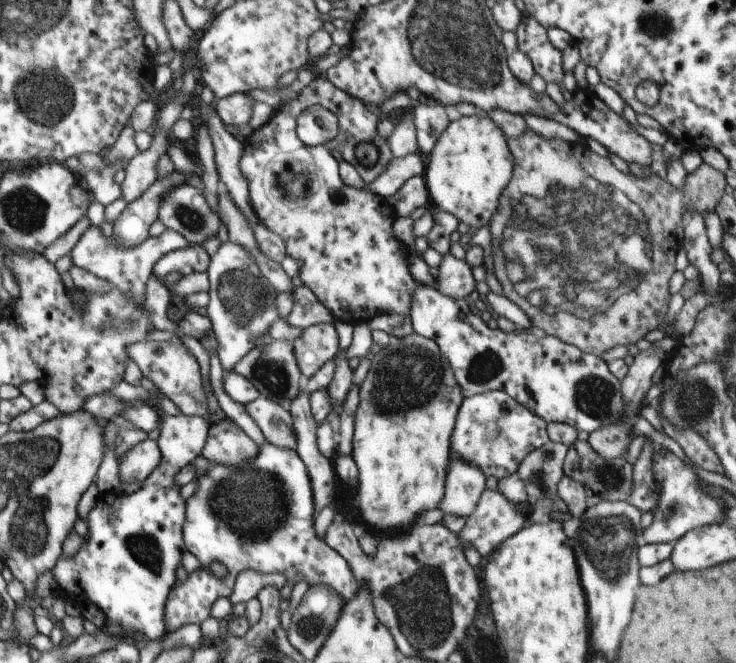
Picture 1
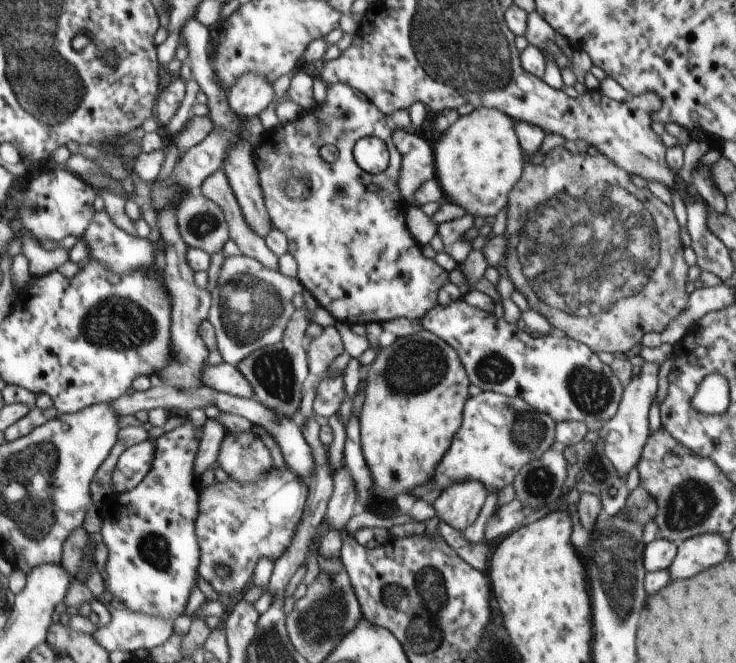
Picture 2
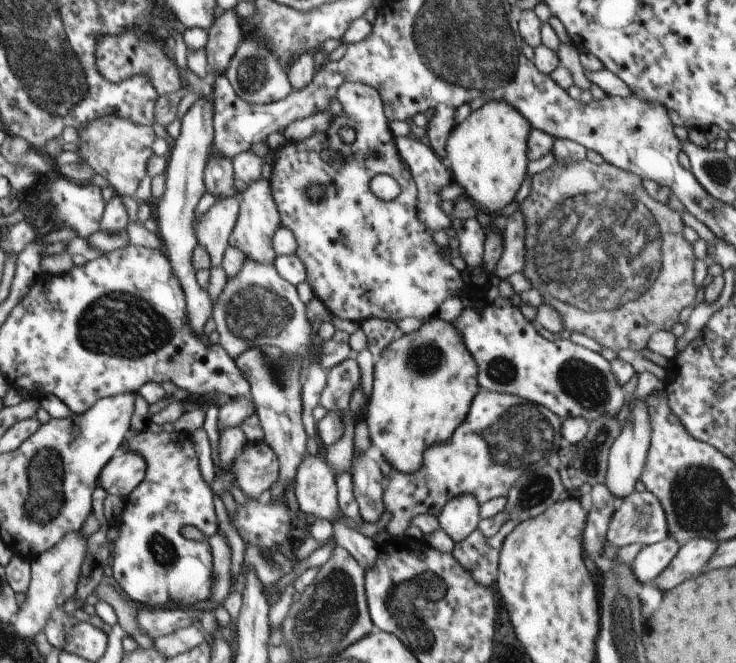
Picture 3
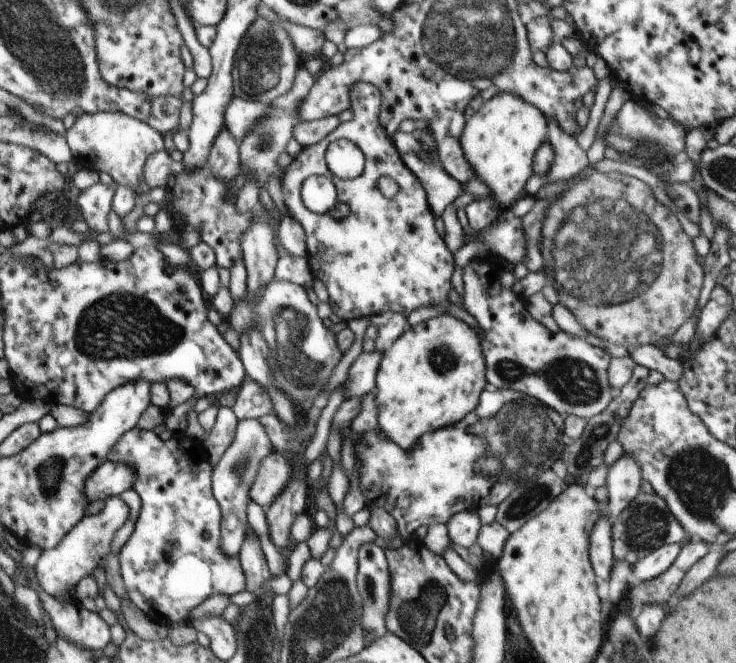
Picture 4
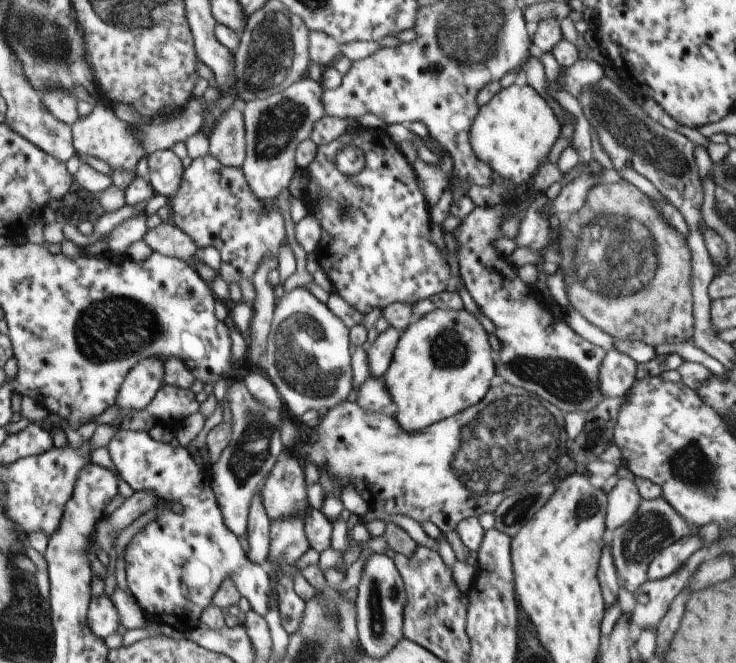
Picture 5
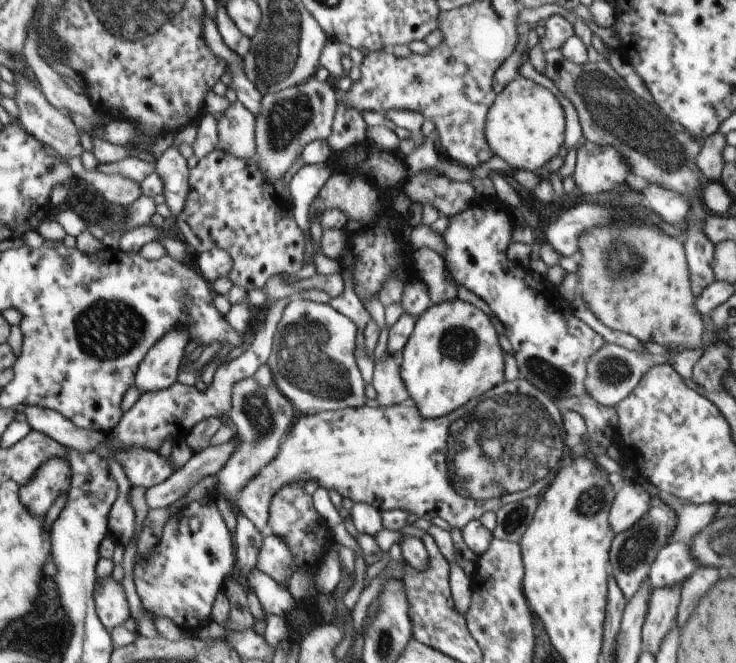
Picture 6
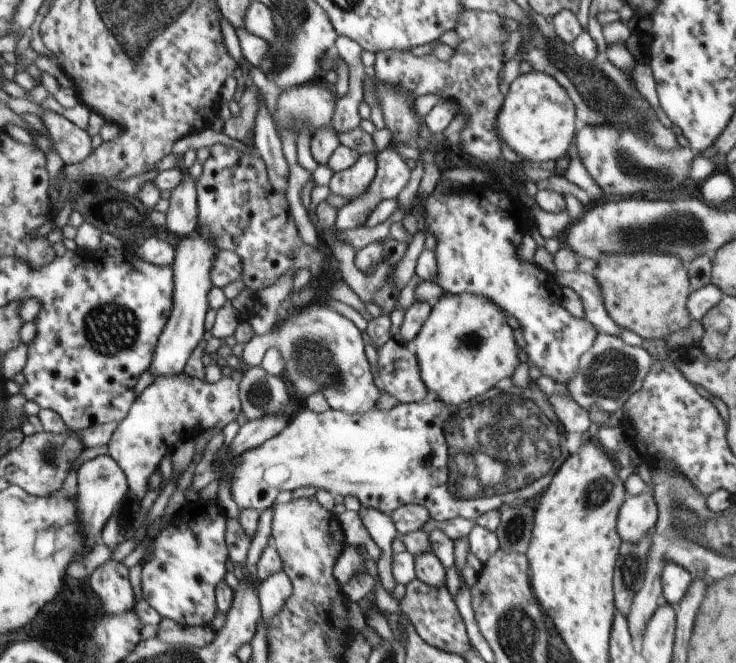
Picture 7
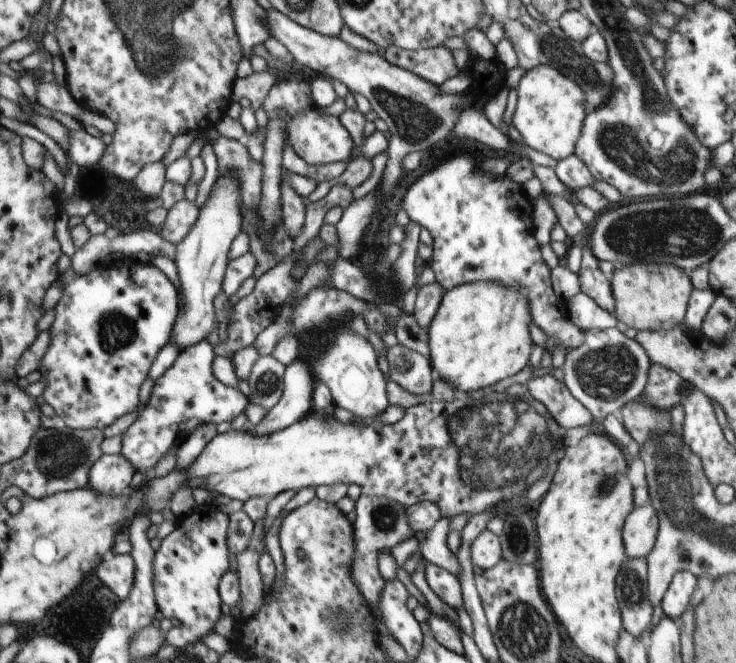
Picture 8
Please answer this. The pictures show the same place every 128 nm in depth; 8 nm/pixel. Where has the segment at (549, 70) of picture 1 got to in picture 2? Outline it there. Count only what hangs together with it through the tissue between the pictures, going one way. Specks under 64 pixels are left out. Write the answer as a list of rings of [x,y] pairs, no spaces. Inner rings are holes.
[[[536,12],[528,15],[526,39],[529,44],[533,44],[543,50],[548,50],[558,66],[562,69],[568,65],[568,58],[554,42],[555,30]]]

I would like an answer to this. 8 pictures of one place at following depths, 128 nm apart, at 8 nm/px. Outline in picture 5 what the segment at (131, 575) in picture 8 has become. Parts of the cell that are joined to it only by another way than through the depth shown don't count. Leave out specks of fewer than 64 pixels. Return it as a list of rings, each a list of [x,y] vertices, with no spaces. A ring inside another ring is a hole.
[[[108,595],[92,596],[90,610],[87,612],[87,623],[92,632],[101,639],[117,632],[120,626],[119,612]]]

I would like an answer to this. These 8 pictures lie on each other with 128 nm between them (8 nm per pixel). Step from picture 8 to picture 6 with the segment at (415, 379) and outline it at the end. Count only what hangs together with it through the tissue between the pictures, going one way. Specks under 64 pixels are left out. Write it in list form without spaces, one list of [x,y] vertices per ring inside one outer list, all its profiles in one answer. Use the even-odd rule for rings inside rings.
[[[390,353],[375,362],[372,384],[377,391],[375,399],[382,407],[400,404],[411,397],[401,377],[401,364]]]

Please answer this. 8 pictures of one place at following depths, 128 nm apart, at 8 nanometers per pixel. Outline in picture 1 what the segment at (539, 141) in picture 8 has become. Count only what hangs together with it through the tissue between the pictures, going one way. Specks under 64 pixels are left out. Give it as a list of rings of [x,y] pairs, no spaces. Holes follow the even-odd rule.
[[[478,112],[452,121],[426,158],[424,178],[429,188],[430,203],[477,229],[491,222],[491,218],[499,207],[500,195],[512,177],[513,156],[507,143],[507,136],[486,112]]]

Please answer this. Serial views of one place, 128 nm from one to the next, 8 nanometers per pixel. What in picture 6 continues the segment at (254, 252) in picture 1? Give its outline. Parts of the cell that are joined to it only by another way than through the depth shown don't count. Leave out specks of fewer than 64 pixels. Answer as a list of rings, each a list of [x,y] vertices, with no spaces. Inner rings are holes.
[[[236,101],[217,121],[220,148],[233,157],[253,160],[257,152],[255,116],[240,101]]]

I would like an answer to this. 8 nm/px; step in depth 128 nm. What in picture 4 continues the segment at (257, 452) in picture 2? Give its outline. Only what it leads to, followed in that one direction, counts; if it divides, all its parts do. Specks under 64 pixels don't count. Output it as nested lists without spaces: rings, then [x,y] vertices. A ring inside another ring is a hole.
[[[274,451],[264,458],[256,473],[249,495],[265,510],[282,494],[293,475],[291,462],[282,453]]]

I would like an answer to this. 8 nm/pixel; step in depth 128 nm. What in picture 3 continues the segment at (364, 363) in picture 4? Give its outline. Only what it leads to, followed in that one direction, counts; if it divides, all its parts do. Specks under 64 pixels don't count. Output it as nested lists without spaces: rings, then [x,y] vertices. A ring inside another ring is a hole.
[[[355,355],[327,370],[327,384],[320,394],[319,405],[327,411],[349,408],[352,392],[361,386],[361,370]]]

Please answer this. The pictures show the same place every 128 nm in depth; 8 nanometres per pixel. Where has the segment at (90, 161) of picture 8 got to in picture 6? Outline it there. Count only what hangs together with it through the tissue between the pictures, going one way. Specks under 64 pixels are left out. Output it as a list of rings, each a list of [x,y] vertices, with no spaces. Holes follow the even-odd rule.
[[[14,71],[12,72],[16,76],[20,76],[20,80],[16,78],[17,83],[14,84],[18,90],[15,101],[20,110],[17,118],[24,124],[26,130],[42,144],[54,148],[64,159],[81,156],[84,149],[80,143],[79,130],[76,128],[74,121],[70,119],[66,112],[54,108],[54,106],[47,101],[44,93],[36,88],[32,82],[25,80],[21,74],[15,73]]]

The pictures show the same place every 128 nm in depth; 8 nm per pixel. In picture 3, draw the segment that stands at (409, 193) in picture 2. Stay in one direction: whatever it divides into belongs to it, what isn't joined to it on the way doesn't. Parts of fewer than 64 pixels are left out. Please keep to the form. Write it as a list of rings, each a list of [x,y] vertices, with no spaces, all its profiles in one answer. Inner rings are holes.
[[[412,134],[407,137],[396,137],[395,143],[400,158],[404,161],[417,184],[418,218],[433,234],[436,230],[446,230],[446,228],[452,227],[453,218],[440,209],[441,196],[439,195],[443,188],[448,187],[453,182],[453,172],[449,170],[448,164],[431,149],[429,142],[417,139]]]

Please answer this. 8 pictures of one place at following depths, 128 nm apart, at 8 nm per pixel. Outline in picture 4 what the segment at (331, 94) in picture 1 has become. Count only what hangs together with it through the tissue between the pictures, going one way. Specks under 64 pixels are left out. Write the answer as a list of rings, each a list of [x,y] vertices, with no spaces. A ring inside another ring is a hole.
[[[359,82],[348,90],[348,98],[350,108],[354,111],[354,119],[340,123],[324,140],[303,148],[303,151],[285,168],[281,178],[288,214],[300,221],[307,236],[306,258],[314,279],[325,284],[334,314],[346,321],[388,311],[401,312],[407,316],[417,308],[437,306],[438,303],[454,299],[454,288],[450,281],[455,268],[453,254],[449,252],[449,248],[434,227],[435,216],[429,207],[424,187],[404,164],[391,135],[379,121],[382,100],[380,91],[370,83]],[[338,139],[352,141],[365,154],[363,173],[355,179],[338,178],[327,167],[325,154],[328,145]],[[314,175],[322,175],[332,180],[337,188],[338,201],[350,207],[348,217],[335,220],[329,213],[315,213],[306,208],[301,197],[301,188],[304,181]],[[380,176],[390,176],[398,184],[400,191],[392,198],[384,197],[378,189],[376,184]]]

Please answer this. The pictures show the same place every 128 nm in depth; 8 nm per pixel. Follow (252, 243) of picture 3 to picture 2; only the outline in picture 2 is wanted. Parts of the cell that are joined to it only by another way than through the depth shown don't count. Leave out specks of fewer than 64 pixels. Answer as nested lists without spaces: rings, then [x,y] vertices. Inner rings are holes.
[[[240,142],[229,151],[222,170],[236,195],[248,228],[263,239],[273,229],[265,207],[259,172],[253,158],[254,146]]]

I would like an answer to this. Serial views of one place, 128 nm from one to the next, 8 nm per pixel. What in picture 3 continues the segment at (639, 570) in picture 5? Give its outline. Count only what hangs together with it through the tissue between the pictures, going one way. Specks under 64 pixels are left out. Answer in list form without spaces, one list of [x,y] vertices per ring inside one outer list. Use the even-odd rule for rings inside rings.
[[[634,491],[618,503],[607,530],[607,542],[612,546],[626,546],[638,542],[642,547],[660,542],[662,539],[670,537],[667,527],[667,518],[664,507],[650,491]]]

